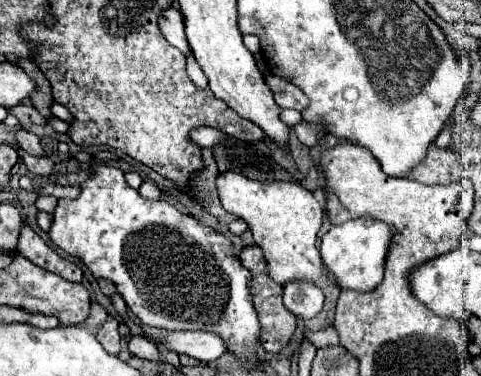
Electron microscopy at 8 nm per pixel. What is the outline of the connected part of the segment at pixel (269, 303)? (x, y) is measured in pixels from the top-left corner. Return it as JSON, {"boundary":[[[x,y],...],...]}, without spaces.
{"boundary":[[[247,246],[241,254],[239,254],[239,260],[245,264],[245,268],[249,268],[251,272],[251,294],[253,294],[253,304],[255,304],[255,310],[259,314],[259,320],[261,320],[261,346],[271,352],[271,354],[277,354],[283,350],[285,344],[289,344],[293,332],[295,332],[295,326],[297,326],[297,318],[283,306],[283,288],[279,284],[275,284],[269,274],[267,274],[267,262],[265,262],[265,256],[263,256],[263,250],[261,248],[255,248],[255,246]]]}

